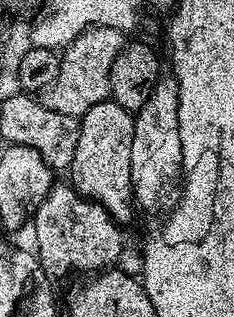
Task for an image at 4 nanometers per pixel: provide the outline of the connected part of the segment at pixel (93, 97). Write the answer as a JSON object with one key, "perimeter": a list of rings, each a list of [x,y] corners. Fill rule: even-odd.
{"perimeter":[[[89,26],[72,44],[62,49],[59,58],[57,78],[41,93],[41,103],[49,110],[57,110],[57,114],[69,114],[82,118],[97,102],[108,99],[111,94],[109,74],[113,66],[113,58],[127,43],[126,35],[116,28],[97,28]]]}

